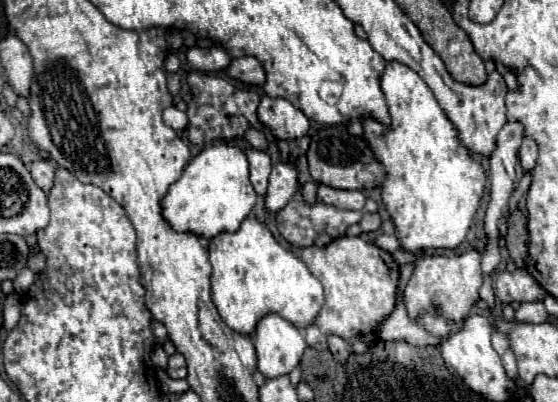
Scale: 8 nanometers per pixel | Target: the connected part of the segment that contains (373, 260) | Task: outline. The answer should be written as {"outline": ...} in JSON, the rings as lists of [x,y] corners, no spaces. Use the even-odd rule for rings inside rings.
{"outline":[[[340,236],[324,248],[304,248],[300,258],[324,286],[326,302],[314,322],[322,334],[336,334],[344,340],[370,334],[394,310],[398,264],[386,250],[366,244],[360,236]]]}

